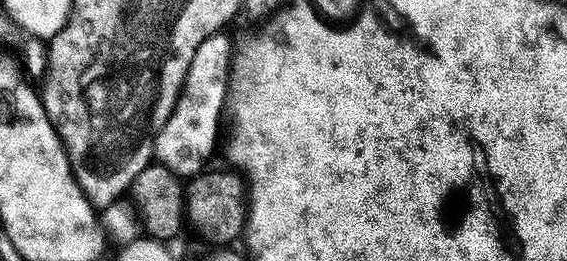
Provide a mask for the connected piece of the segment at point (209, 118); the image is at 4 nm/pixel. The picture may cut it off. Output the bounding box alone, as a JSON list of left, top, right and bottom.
[154,32,233,176]

